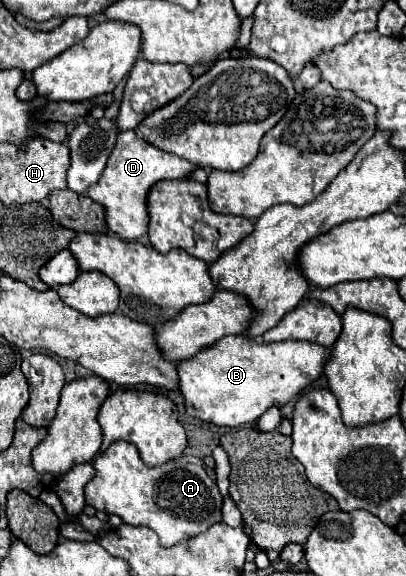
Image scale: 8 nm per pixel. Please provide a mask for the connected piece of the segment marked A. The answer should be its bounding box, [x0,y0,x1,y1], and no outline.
[85,444,223,546]

